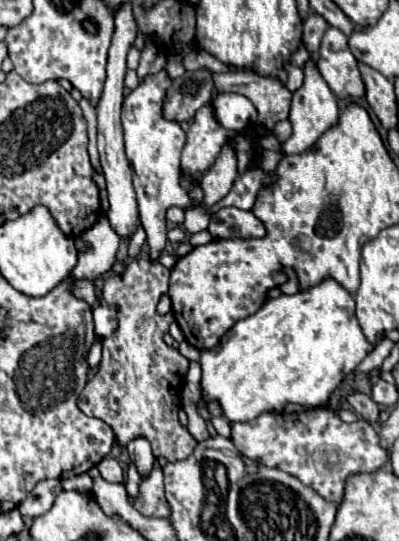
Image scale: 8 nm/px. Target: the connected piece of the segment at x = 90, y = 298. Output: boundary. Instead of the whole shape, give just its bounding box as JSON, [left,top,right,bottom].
[74,279,96,305]

